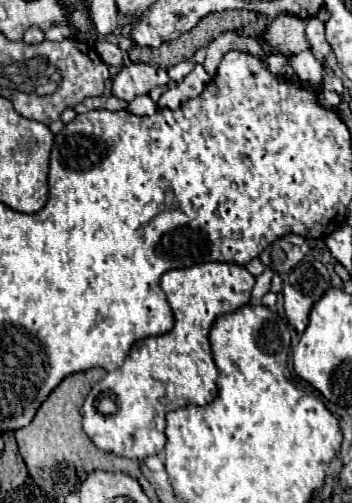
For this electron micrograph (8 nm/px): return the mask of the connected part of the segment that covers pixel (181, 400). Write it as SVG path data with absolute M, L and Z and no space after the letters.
M207 262L183 270L169 270L163 274L161 288L167 294L169 306L175 314L175 326L167 334L137 340L129 350L123 366L109 372L101 382L97 382L91 388L83 404L83 430L87 432L87 436L93 440L97 448L131 460L141 460L143 456L159 454L167 444L165 414L169 410L177 410L189 404L205 406L217 398L219 370L213 362L213 354L209 346L209 330L219 316L237 312L239 308L247 306L251 302L253 286L255 286L255 278L243 266L225 264L225 262Z

